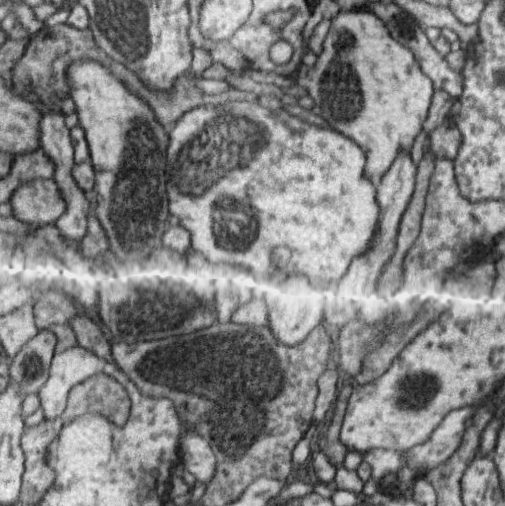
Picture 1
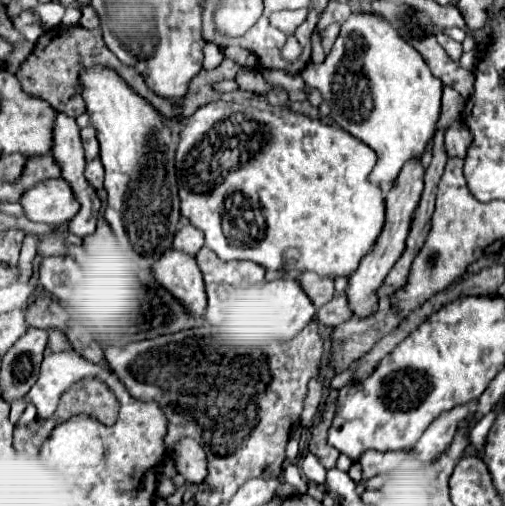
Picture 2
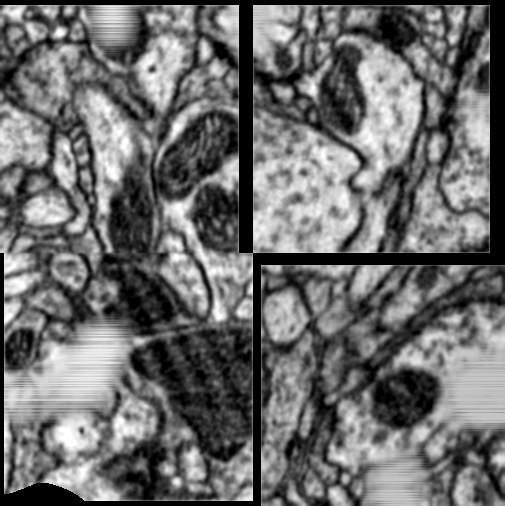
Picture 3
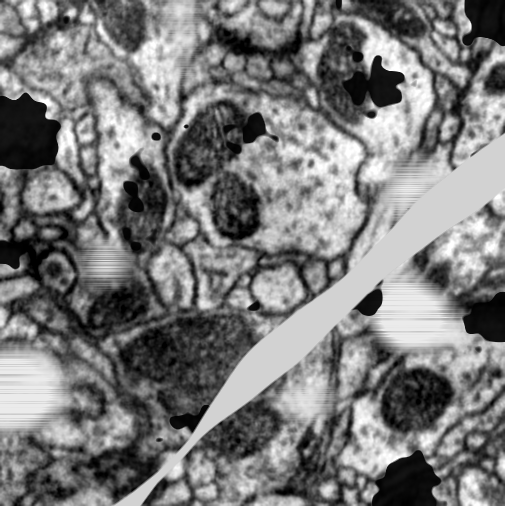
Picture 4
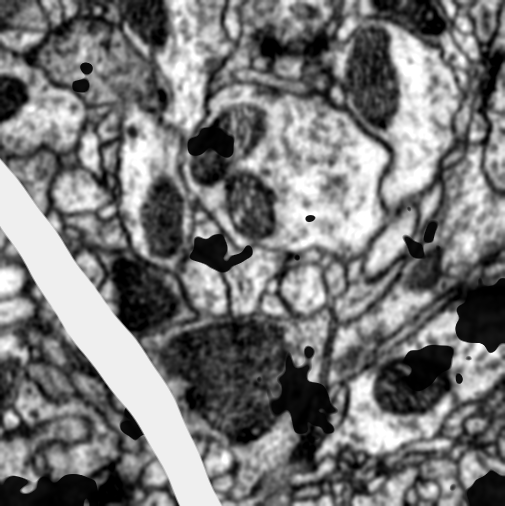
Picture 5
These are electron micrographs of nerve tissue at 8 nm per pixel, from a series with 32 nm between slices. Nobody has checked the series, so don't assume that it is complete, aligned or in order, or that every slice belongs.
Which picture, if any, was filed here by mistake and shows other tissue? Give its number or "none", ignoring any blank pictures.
none

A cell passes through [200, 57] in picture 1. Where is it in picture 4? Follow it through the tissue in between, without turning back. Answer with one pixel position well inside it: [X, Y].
[204, 32]

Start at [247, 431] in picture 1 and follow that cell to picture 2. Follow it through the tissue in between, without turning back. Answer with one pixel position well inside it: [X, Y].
[237, 392]

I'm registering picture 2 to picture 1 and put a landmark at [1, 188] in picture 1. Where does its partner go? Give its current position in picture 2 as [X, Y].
[11, 188]

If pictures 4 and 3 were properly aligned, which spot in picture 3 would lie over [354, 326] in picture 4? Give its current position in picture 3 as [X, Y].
[337, 325]

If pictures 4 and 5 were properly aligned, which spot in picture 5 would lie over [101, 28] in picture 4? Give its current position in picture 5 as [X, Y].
[125, 26]

